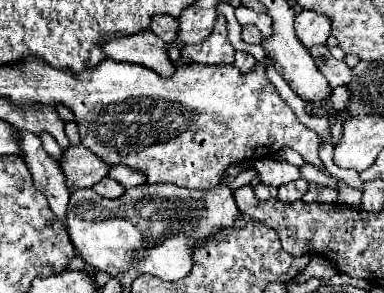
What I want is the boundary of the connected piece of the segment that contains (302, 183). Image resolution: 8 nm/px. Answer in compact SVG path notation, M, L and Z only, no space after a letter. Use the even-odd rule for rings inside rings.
M297 179L297 181L293 181L293 183L289 183L289 185L283 185L283 187L279 187L279 195L277 195L277 199L281 201L281 203L295 203L295 201L299 201L305 193L307 193L307 179Z

